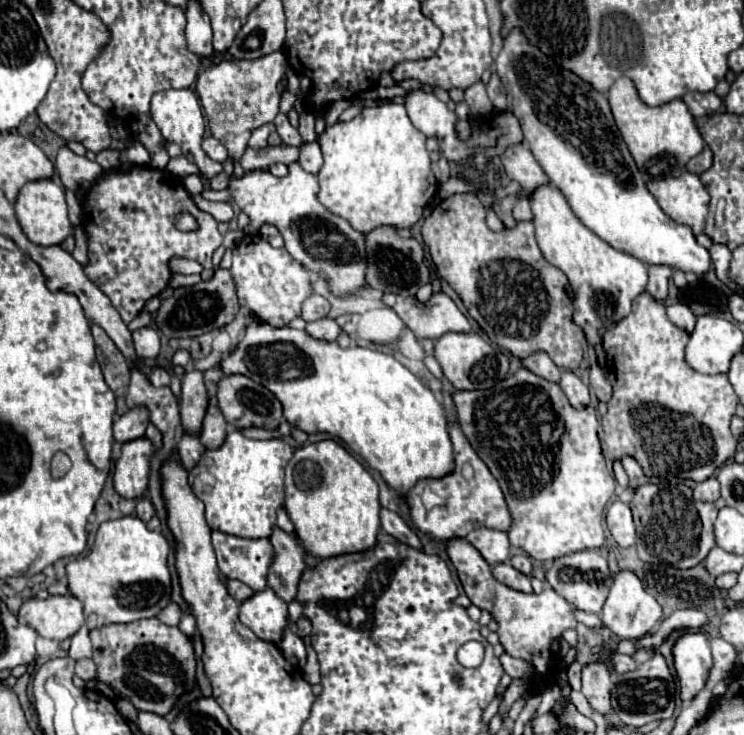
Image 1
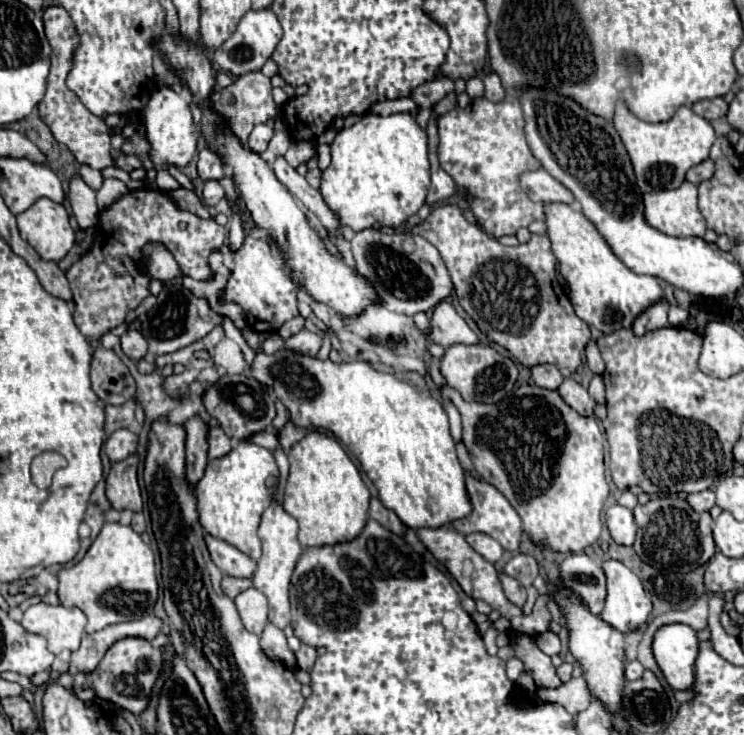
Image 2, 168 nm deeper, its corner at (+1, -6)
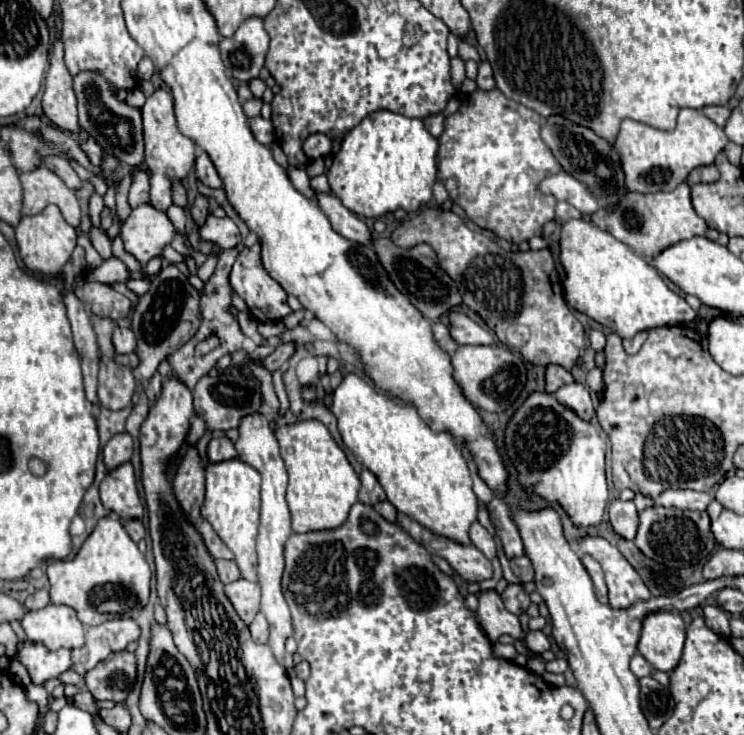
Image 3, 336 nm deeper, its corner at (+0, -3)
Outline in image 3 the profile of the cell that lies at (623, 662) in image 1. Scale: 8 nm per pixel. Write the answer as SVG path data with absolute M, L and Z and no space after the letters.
M636 653L636 655L632 657L632 661L630 661L630 669L632 669L632 673L634 673L636 677L646 677L646 675L652 673L652 667L648 665L648 661L646 661L640 653Z

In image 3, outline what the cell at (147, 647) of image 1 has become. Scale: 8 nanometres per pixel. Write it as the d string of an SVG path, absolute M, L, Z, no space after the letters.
M118 651L86 673L86 687L94 699L126 701L136 681L136 657L128 651Z

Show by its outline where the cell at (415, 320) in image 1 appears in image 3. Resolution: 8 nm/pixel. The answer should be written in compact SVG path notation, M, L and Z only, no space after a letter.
M452 311L450 325L452 325L452 337L456 339L458 345L492 345L494 343L492 333L464 313Z

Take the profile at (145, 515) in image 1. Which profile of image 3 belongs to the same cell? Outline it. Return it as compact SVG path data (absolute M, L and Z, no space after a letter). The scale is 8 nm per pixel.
M132 519L132 521L124 521L124 527L126 527L126 533L138 543L144 535L146 535L146 531L144 531L144 525L142 525L142 521L138 521L138 519Z

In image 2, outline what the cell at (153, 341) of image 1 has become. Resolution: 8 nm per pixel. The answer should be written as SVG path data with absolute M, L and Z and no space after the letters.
M127 330L123 336L121 336L121 348L125 352L125 356L129 356L131 360L139 362L141 358L147 356L147 350L149 350L149 344L145 342L143 334L137 332L137 330Z

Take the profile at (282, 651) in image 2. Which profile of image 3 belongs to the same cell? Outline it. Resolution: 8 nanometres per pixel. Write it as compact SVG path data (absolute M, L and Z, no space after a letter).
M258 613L254 617L254 621L248 625L250 629L250 635L256 643L266 643L268 641L268 623L266 623L266 617L262 613Z

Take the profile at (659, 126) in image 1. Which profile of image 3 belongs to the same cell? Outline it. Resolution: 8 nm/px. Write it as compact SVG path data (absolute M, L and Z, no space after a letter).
M682 109L674 131L660 131L632 119L624 119L614 147L618 147L618 155L622 155L622 171L626 175L628 191L656 193L672 191L682 181L686 181L692 169L712 165L716 155L722 153L722 149L726 147L726 143L728 137L724 129L712 123L706 115L702 115L702 111Z

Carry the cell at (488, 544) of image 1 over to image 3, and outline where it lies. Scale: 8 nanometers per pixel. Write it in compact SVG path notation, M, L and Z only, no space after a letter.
M476 521L472 527L470 527L470 539L472 539L472 545L478 547L488 559L496 557L496 545L494 545L494 537Z

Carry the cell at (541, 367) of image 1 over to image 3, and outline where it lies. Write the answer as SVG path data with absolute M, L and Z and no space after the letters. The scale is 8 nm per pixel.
M550 365L546 371L546 393L556 393L558 387L566 383L574 383L574 377L570 375L570 371L558 365Z

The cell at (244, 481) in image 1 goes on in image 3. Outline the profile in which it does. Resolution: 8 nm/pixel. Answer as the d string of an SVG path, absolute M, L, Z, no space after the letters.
M228 459L222 463L210 463L206 467L206 499L202 505L202 517L210 521L214 531L226 543L226 547L234 553L234 561L240 567L240 573L248 581L258 581L256 577L256 535L258 535L258 521L260 521L260 473L242 463L240 459Z

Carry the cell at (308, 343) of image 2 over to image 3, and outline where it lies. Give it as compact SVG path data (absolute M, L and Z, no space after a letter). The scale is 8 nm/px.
M282 343L282 345L278 345L278 347L274 349L274 353L270 353L270 355L262 361L262 367L268 369L270 373L274 373L276 369L280 369L280 367L290 359L290 355L294 353L294 349L296 349L294 343Z

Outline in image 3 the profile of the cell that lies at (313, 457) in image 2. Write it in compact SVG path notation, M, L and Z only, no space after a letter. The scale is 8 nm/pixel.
M304 419L288 425L274 423L272 427L288 471L286 501L292 515L292 531L308 533L340 527L346 521L350 507L358 501L360 489L360 479L344 451L330 437L326 425L318 423L318 419Z

